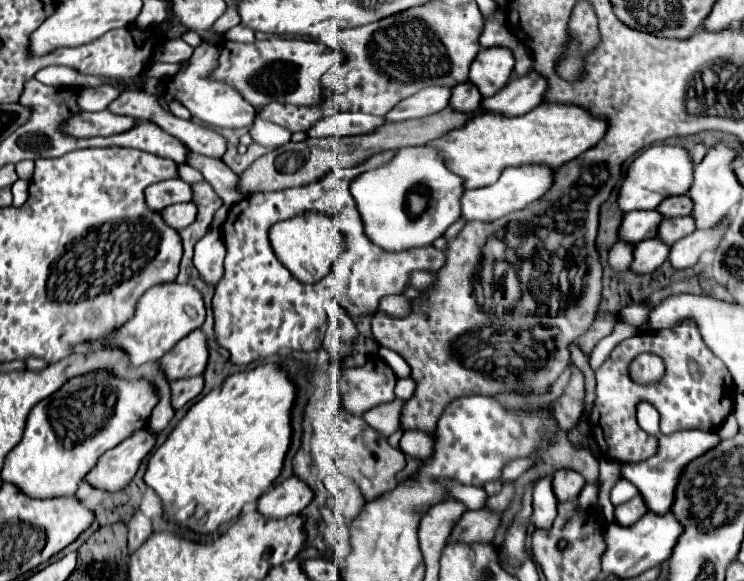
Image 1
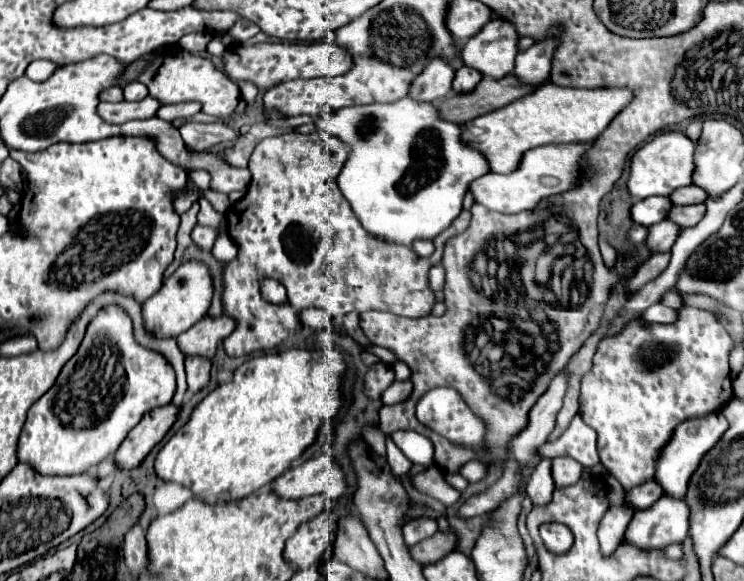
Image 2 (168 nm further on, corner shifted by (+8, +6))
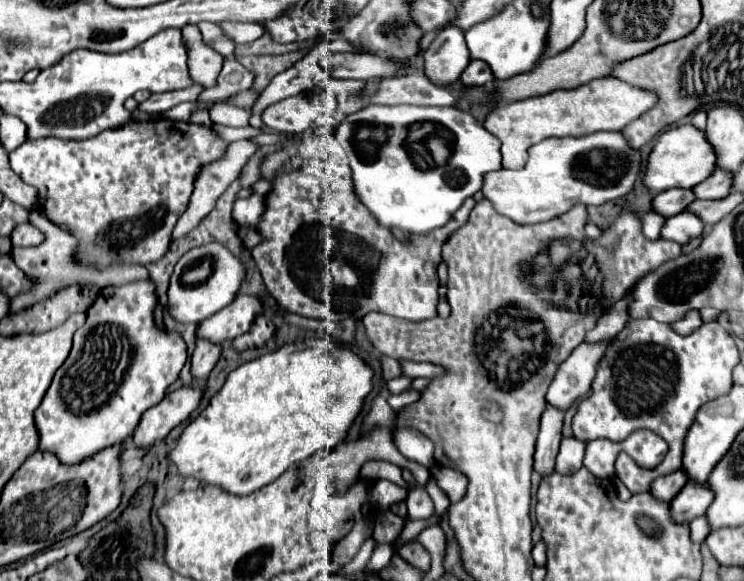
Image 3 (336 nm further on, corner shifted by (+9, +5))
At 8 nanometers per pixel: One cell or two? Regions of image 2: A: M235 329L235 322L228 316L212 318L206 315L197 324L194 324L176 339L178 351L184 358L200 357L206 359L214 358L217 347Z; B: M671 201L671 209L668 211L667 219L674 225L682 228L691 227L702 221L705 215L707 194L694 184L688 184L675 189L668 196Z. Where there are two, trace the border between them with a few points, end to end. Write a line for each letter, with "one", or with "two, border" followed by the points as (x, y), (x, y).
A: one
B: two, border (703, 203), (687, 204), (672, 205)

